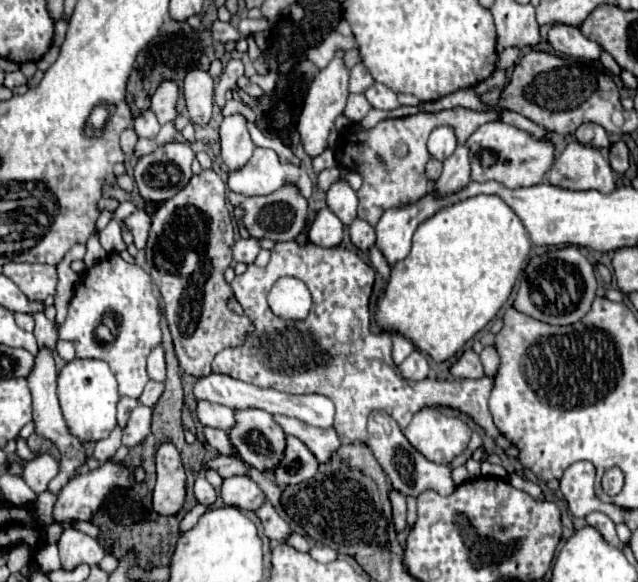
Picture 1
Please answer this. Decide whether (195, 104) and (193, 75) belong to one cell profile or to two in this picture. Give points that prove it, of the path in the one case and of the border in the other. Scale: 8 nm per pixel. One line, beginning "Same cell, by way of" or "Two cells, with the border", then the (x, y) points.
Same cell, by way of (200, 90)

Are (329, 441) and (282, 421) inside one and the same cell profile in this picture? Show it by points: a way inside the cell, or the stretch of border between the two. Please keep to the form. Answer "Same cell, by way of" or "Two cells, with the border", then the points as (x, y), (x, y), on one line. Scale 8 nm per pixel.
Same cell, by way of (306, 436)

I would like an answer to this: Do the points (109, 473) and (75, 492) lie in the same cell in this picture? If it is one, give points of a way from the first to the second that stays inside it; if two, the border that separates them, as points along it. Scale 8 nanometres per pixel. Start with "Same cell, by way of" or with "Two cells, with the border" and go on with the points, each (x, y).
Same cell, by way of (84, 480)

